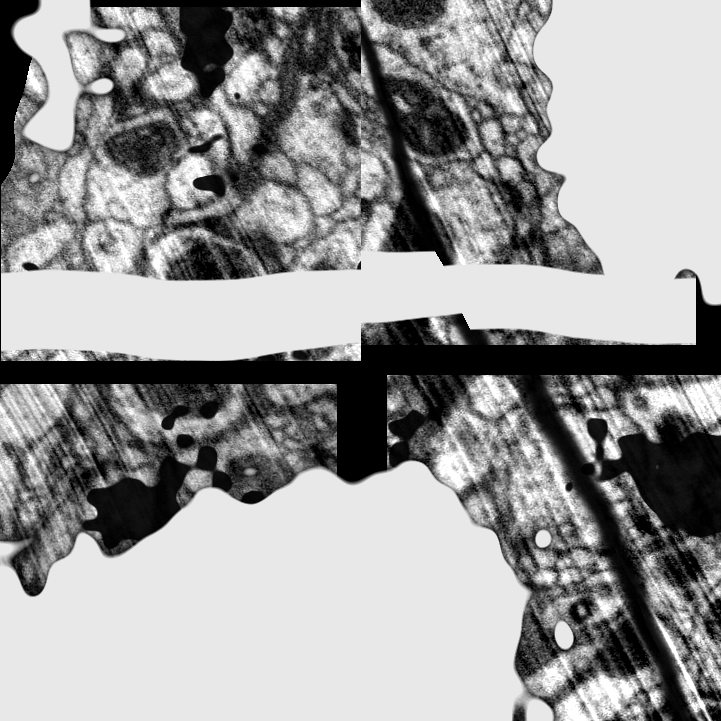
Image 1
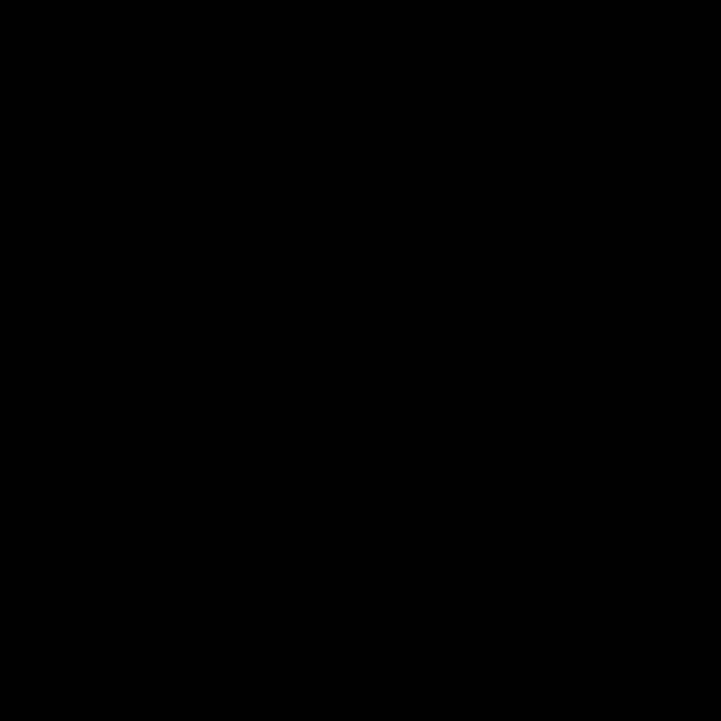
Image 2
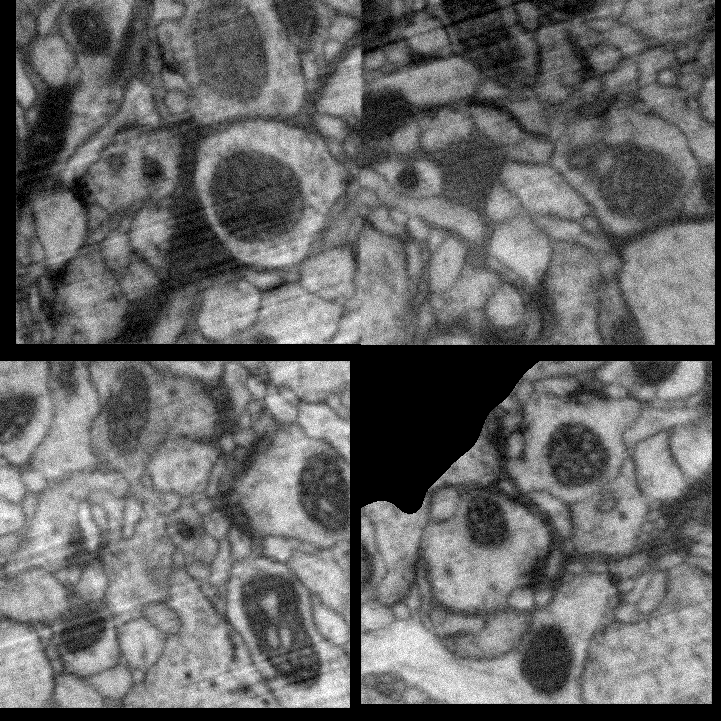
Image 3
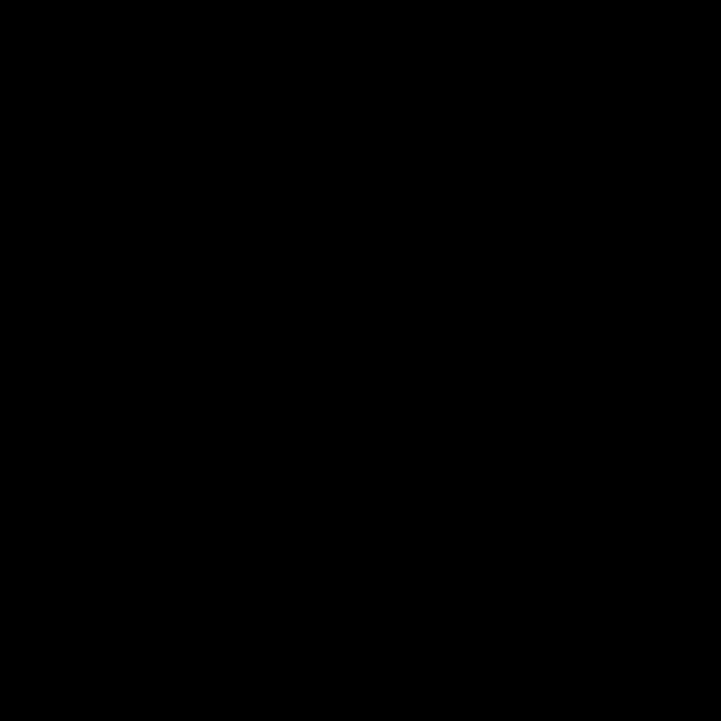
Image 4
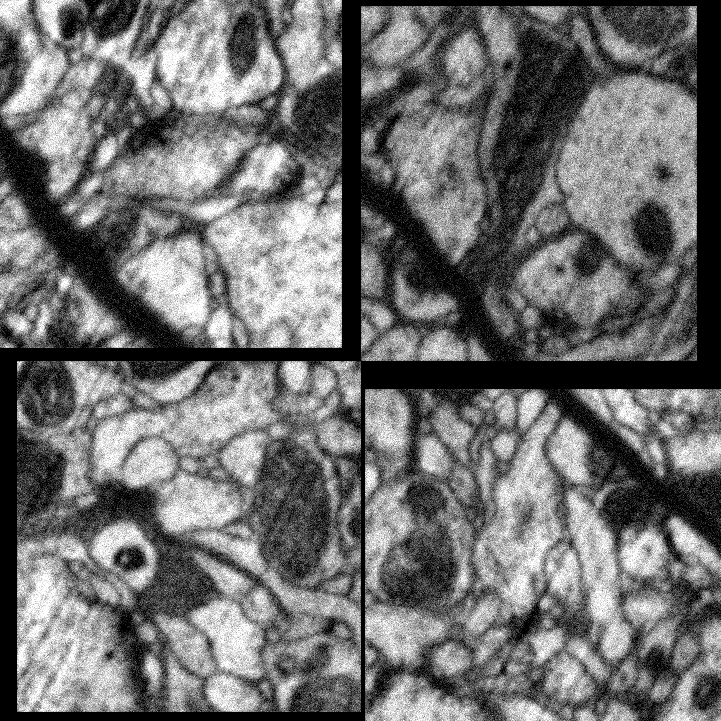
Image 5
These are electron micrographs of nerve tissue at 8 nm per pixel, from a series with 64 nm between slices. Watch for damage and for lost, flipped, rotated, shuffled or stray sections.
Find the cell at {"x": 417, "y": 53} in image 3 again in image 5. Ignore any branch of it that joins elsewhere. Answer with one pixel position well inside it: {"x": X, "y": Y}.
{"x": 244, "y": 457}

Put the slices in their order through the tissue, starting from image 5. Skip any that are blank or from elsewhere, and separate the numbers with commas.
5, 1, 3

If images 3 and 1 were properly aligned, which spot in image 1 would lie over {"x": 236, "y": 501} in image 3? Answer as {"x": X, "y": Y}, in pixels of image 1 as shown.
{"x": 505, "y": 199}

